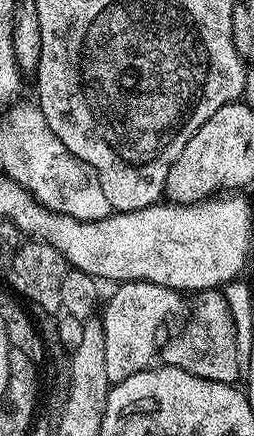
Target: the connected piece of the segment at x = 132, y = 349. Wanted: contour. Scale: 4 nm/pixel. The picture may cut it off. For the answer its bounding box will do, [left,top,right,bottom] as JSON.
[99,281,182,383]

